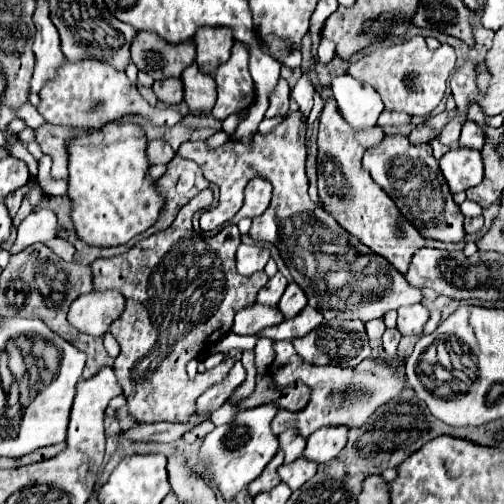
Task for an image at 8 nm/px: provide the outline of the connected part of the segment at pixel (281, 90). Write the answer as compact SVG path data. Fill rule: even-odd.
M278 79L278 85L268 95L270 107L266 111L266 117L276 117L276 115L286 117L286 113L288 113L288 95L290 95L288 83L284 79Z

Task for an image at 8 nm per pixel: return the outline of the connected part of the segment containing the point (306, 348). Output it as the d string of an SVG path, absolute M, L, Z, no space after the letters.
M324 321L320 327L310 331L304 337L292 339L296 353L312 365L338 365L338 367L356 367L370 357L370 341L362 321Z

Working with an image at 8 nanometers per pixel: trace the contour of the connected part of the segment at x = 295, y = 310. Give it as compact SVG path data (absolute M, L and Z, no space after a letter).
M290 283L278 303L278 309L284 313L286 319L290 319L290 317L296 317L304 307L306 307L306 295L296 283Z

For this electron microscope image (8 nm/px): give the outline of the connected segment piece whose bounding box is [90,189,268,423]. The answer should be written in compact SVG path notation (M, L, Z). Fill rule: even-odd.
M206 189L198 193L182 211L178 211L174 223L162 231L154 233L144 241L138 241L124 255L96 259L90 269L94 275L94 287L116 289L126 297L124 313L110 325L110 333L120 343L122 353L114 361L116 377L124 389L124 397L130 407L130 415L138 423L158 423L158 421L186 421L194 413L196 399L208 387L190 387L186 375L186 363L200 357L206 347L228 335L238 309L244 309L256 301L258 291L266 285L266 273L254 273L242 277L236 271L236 249L240 245L238 227L226 227L214 237L202 237L192 229L192 215L200 207L210 207L212 191Z

